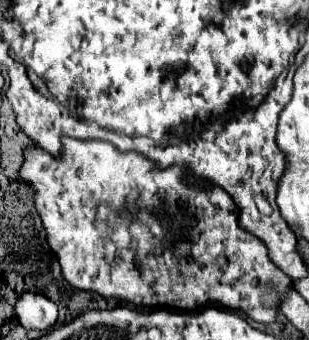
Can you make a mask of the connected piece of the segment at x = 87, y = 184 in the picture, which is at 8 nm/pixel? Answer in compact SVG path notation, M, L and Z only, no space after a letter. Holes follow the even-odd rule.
M64 138L62 140L62 156L54 158L46 150L32 146L26 148L24 152L24 164L20 168L20 178L28 182L36 190L36 208L42 216L42 224L48 236L50 248L56 252L60 266L62 266L62 276L68 280L70 286L86 292L96 292L104 298L120 298L128 300L134 304L146 304L146 306L168 306L174 310L186 310L194 312L194 308L202 308L206 304L222 304L232 310L242 310L248 318L262 322L262 324L272 324L276 314L280 312L280 298L286 294L286 288L292 286L292 280L272 264L272 260L266 256L266 246L254 238L249 232L244 232L238 226L238 208L232 202L232 198L218 186L212 186L208 190L192 188L184 184L184 168L182 166L172 166L166 170L154 168L150 160L136 152L116 152L116 148L110 142L100 142L100 140L74 140L74 138ZM100 204L108 204L112 210L120 214L120 218L128 216L138 216L146 208L158 208L160 204L166 206L178 206L182 220L184 220L184 230L182 234L174 240L174 245L166 249L160 256L161 264L158 268L140 268L140 262L136 262L134 252L138 260L142 260L150 250L154 238L170 236L166 230L166 224L156 222L148 212L142 212L138 218L132 218L130 224L130 234L132 234L132 248L118 248L120 242L112 238L114 234L108 234L106 238L96 232L94 222L96 222L96 212ZM178 242L190 242L192 252L184 258L175 256L176 244Z

